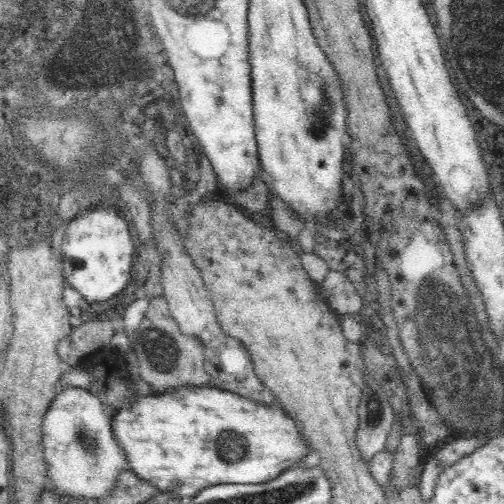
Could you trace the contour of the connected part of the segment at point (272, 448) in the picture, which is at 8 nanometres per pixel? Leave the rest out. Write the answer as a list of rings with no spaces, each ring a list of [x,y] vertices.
[[[181,385],[162,394],[132,396],[124,408],[111,418],[111,427],[127,458],[128,468],[156,487],[163,496],[178,498],[194,498],[202,490],[216,485],[271,482],[282,472],[301,464],[312,452],[294,419],[280,404],[262,405],[212,385]]]

